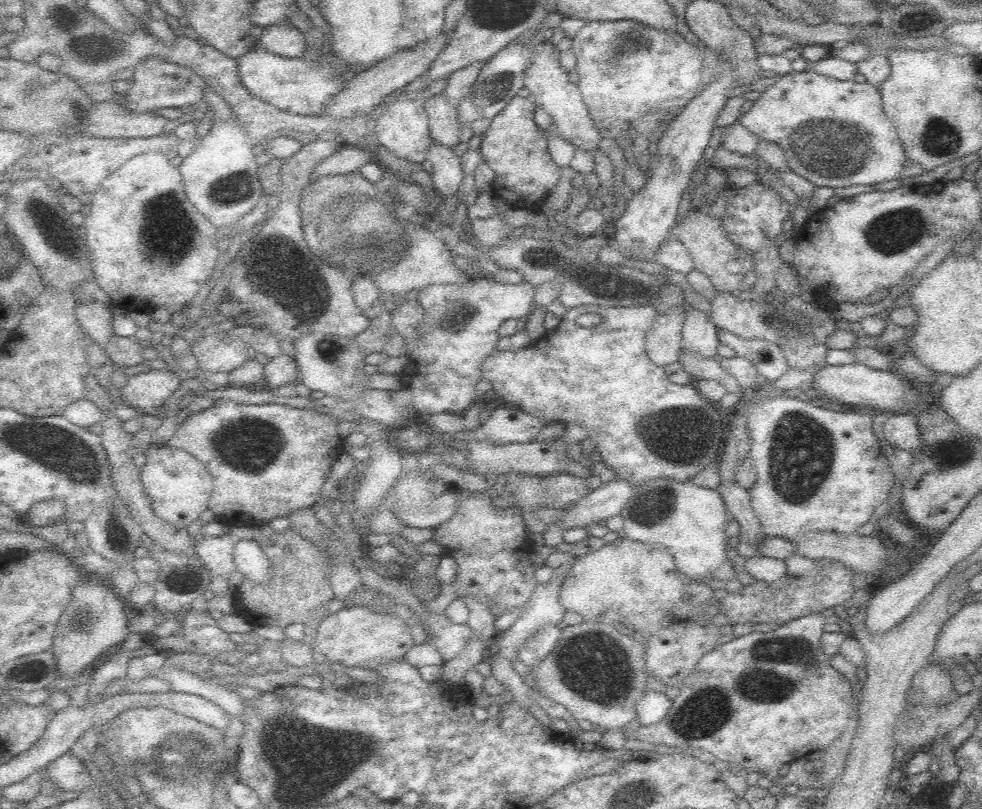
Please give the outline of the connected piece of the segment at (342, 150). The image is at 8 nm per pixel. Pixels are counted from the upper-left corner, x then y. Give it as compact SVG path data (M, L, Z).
M342 144L337 152L324 158L310 174L310 183L328 176L349 174L361 169L364 165L373 162L372 151L347 144Z

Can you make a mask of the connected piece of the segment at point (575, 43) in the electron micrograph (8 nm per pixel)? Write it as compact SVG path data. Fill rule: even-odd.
M618 19L618 20L595 20L587 21L587 23L580 29L572 39L572 52L576 56L574 80L578 82L579 89L582 90L582 98L584 104L588 106L590 118L595 122L595 127L598 129L602 141L609 141L615 143L619 137L627 138L630 135L633 139L637 135L646 136L649 140L652 136L662 136L663 130L667 128L669 122L663 124L663 120L670 115L670 120L674 118L690 102L697 94L697 88L702 78L702 57L697 46L690 44L682 35L680 35L676 28L674 29L658 29L652 25L642 24L636 20Z

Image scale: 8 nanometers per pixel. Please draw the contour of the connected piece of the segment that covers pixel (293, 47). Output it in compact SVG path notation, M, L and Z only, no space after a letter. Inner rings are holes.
M286 21L263 27L259 38L264 49L288 57L300 56L306 48L305 33Z

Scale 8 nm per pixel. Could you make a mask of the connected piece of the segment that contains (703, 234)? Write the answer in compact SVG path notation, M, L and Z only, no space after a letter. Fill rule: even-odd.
M692 209L682 221L677 222L674 228L670 229L669 237L684 243L693 260L693 268L706 274L717 292L742 295L740 286L746 272L753 270L753 258L750 252L744 251L728 239L722 219L710 216L705 210Z

